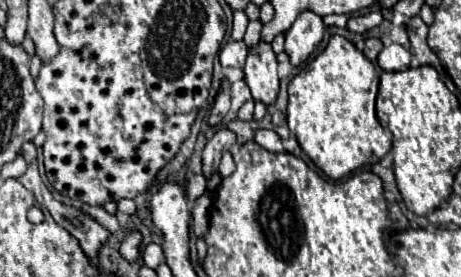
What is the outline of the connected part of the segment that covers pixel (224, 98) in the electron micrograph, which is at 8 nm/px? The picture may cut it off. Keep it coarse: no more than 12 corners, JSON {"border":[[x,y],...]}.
{"border":[[224,80],[208,126],[220,126],[230,108],[230,84]]}

